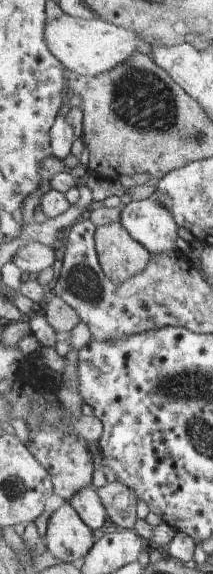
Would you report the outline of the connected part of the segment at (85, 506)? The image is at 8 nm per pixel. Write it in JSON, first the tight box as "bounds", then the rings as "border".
{"bounds":[70,485,108,529],"border":[[[89,485],[89,487],[81,489],[75,497],[71,497],[70,502],[91,529],[103,527],[108,511],[95,486]]]}

